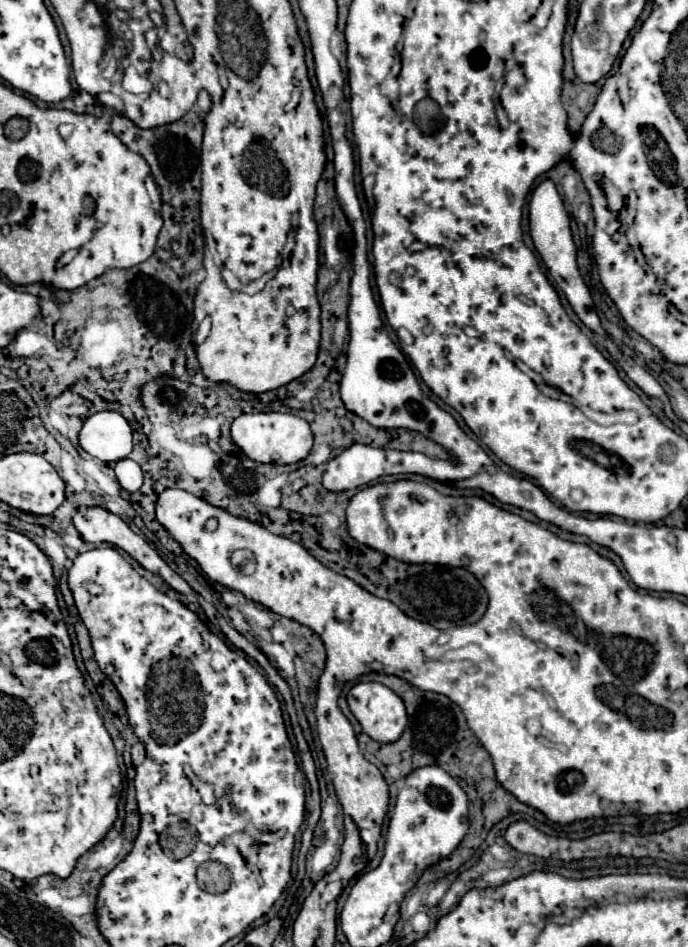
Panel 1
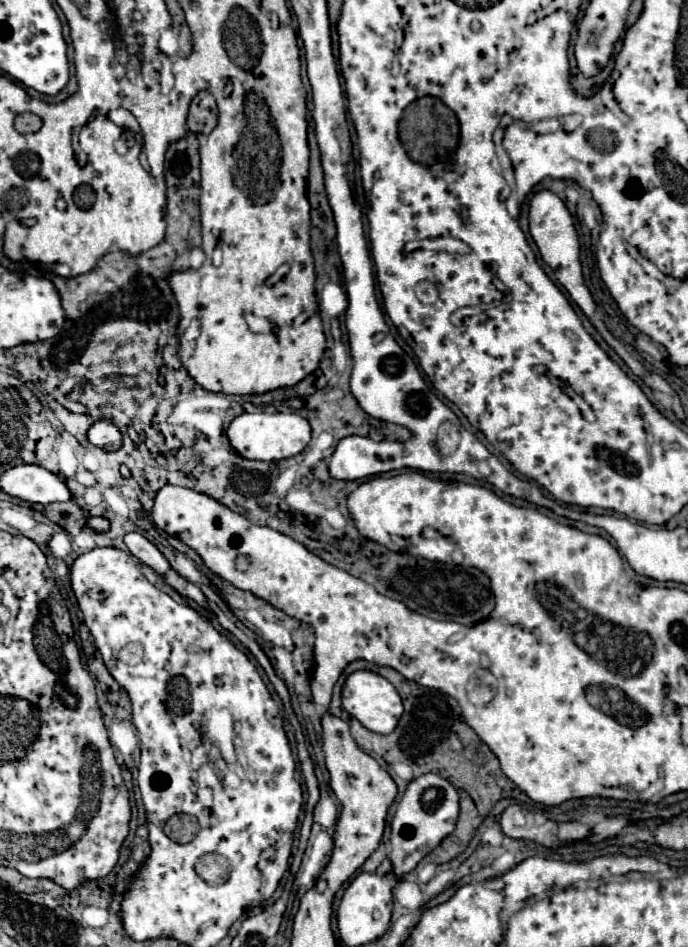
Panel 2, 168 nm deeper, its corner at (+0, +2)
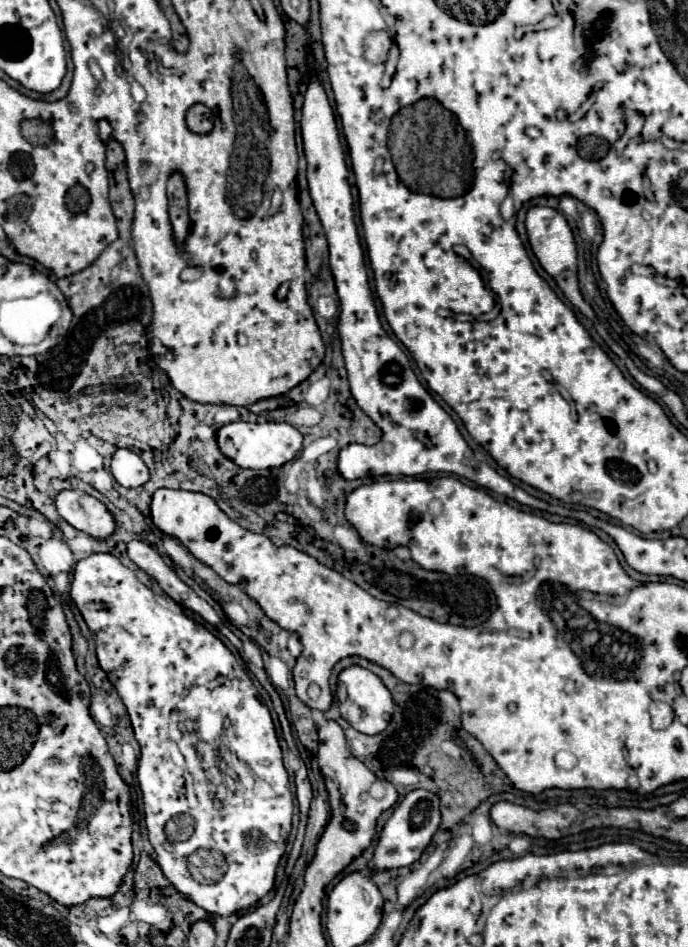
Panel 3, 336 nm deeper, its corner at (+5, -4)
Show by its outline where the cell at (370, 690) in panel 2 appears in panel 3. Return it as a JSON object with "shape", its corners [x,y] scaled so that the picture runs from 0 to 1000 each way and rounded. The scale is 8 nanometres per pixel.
{"shape":[[[509,703],[491,714],[491,739],[497,758],[526,775],[552,775],[561,771],[573,752],[573,741],[564,727],[547,712],[523,703]]]}

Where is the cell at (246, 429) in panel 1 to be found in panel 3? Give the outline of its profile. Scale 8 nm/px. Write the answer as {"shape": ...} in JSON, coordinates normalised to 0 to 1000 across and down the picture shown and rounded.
{"shape":[[[337,446],[323,450],[314,456],[317,471],[328,484],[334,484],[349,494],[404,494],[422,486],[430,484],[430,479],[439,475],[439,458],[416,446]]]}

